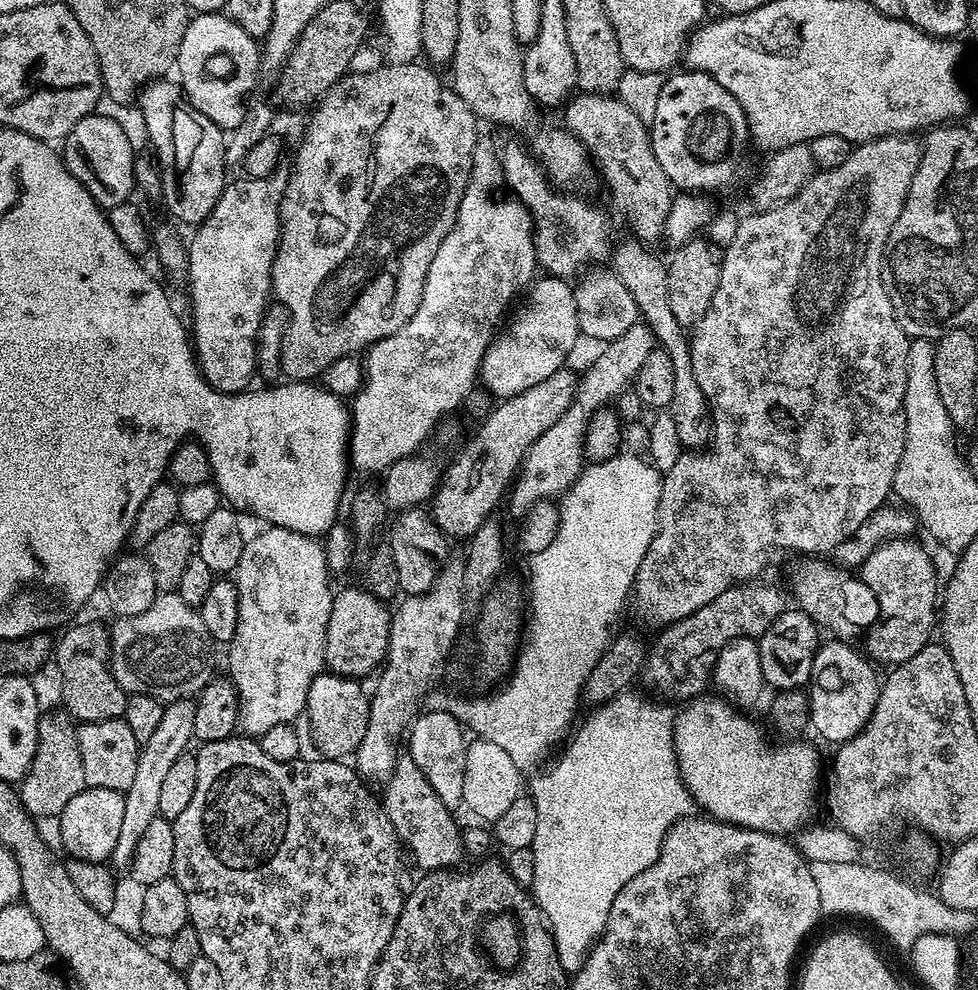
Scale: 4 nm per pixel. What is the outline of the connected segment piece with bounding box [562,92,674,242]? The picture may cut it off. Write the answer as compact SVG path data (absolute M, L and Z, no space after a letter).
M576 94L567 101L564 110L563 127L584 144L591 163L596 163L596 168L612 195L613 206L624 215L625 222L632 227L631 235L640 242L661 239L664 236L664 223L670 214L674 185L668 181L667 174L657 171L649 125L641 120L638 114L634 114L634 110L630 110L630 106L626 106L626 102L616 94Z

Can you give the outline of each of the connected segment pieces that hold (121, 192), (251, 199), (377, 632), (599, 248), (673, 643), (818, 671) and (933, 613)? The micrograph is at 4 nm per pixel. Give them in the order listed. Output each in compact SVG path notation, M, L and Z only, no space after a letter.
M93 114L82 118L74 130L62 141L62 159L64 165L90 190L96 203L107 210L119 204L129 203L132 188L137 187L136 157L132 152L132 140L124 133L124 128L108 116Z
M277 170L266 178L239 178L225 183L214 210L195 229L187 245L189 275L192 280L190 299L192 311L190 332L194 337L194 355L205 380L217 392L243 392L249 387L252 375L257 375L256 342L260 324L269 307L272 291L272 267L276 248L280 245L280 204L288 188L289 173Z
M363 587L360 588L344 588L341 592L339 589L338 594L333 595L324 647L325 667L336 675L353 678L364 678L364 675L377 671L385 663L392 613L385 601L377 598L363 600L366 592Z
M508 144L504 152L499 153L499 158L504 168L504 183L532 215L532 241L536 247L537 265L553 276L579 277L589 266L609 259L608 220L603 210L595 208L590 201L557 190L540 160L529 149L528 152L520 144Z
M755 584L730 587L718 594L714 602L706 602L702 610L694 610L694 614L667 625L661 631L664 633L647 649L642 684L644 680L646 687L664 696L673 696L679 702L699 697L705 691L704 680L706 684L718 654L726 645L734 642L734 638L761 637L775 619L785 612L784 596L774 585Z
M833 639L829 644L821 643L814 654L811 681L806 691L811 727L816 727L817 734L829 740L832 746L839 746L860 733L870 714L874 714L881 681L876 680L877 669L863 655L860 657L843 639Z
M906 538L887 540L865 555L863 561L859 577L874 591L880 607L880 617L866 632L867 655L877 665L901 664L906 658L914 658L933 639L932 623L938 620L936 568L927 550Z

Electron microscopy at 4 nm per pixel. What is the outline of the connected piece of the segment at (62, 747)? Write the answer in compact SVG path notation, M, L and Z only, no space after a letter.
M67 714L41 715L38 722L38 746L30 770L18 784L20 805L34 818L59 818L66 802L86 787L82 774L82 750L78 746L77 721Z

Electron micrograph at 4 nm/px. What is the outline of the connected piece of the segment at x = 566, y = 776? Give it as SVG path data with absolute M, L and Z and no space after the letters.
M621 694L609 703L599 705L593 711L596 713L577 730L576 737L569 742L568 749L560 756L560 761L549 772L542 773L533 782L532 789L530 789L532 801L536 803L536 809L538 810L538 834L534 834L534 842L531 847L534 854L534 878L530 892L536 901L537 907L543 912L543 918L548 929L552 932L560 965L568 974L575 974L579 971L584 965L584 959L587 958L592 945L604 933L612 903L614 898L618 898L618 890L622 890L622 886L626 886L626 882L630 882L630 878L634 878L634 874L642 874L642 870L654 866L662 842L668 831L672 829L673 824L693 815L694 801L692 795L688 793L688 787L684 784L683 778L680 777L680 767L676 761L674 730L672 729L674 723L673 709L668 709L664 704L651 704L644 696L628 695L632 694Z

